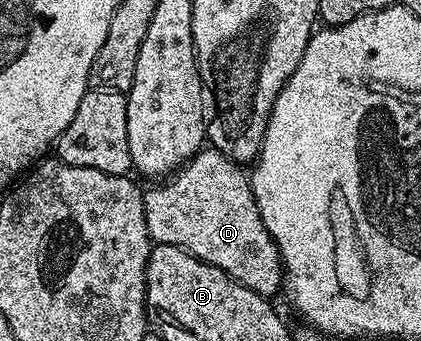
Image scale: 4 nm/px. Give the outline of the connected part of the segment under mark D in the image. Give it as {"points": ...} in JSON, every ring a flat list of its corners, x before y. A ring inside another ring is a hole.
{"points":[[202,148,163,184,149,185,152,187,144,190,148,237,153,243,182,248,190,252,190,256,214,268,222,268,222,272,254,292,265,296,279,295,282,290,282,263,276,253,276,243,266,232,266,224,262,224,260,219,249,175,240,170,243,170,241,163,232,161,222,151]]}

